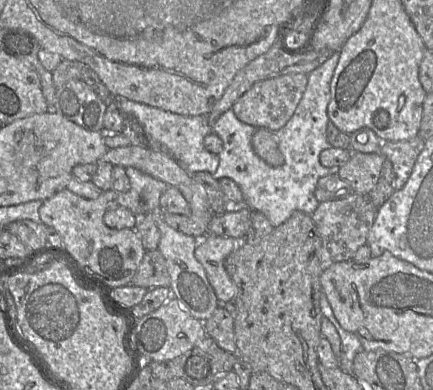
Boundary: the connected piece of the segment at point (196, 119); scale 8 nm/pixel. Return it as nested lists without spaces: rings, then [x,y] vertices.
[[[114,98],[114,100],[124,116],[137,121],[141,135],[151,149],[166,151],[190,174],[216,172],[220,163],[219,155],[209,152],[204,146],[205,137],[213,133],[213,122],[208,116],[183,116],[126,98]]]

